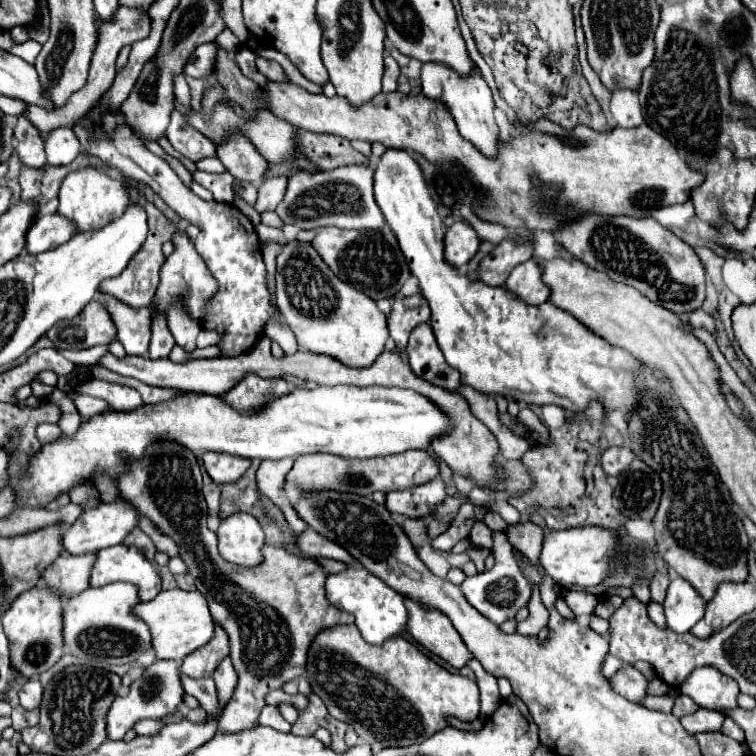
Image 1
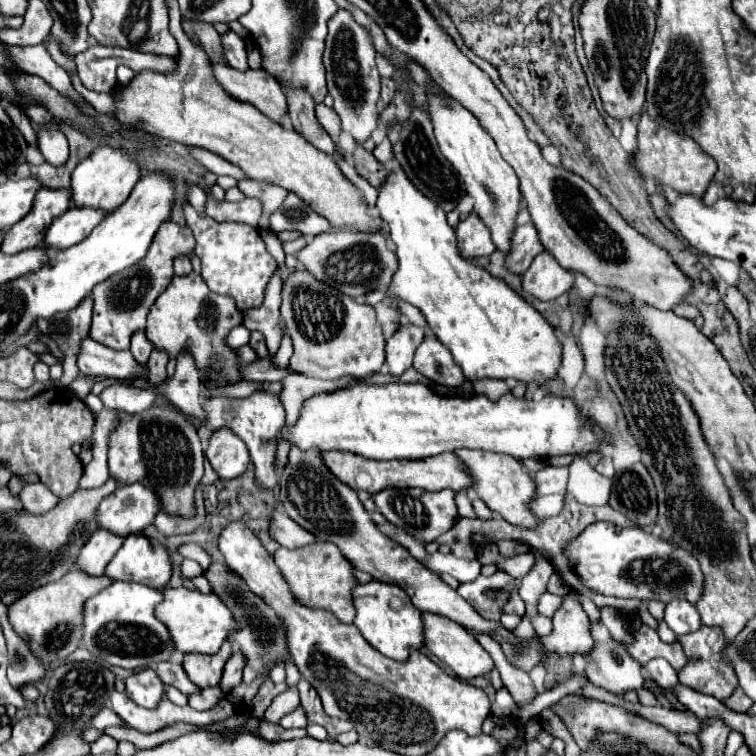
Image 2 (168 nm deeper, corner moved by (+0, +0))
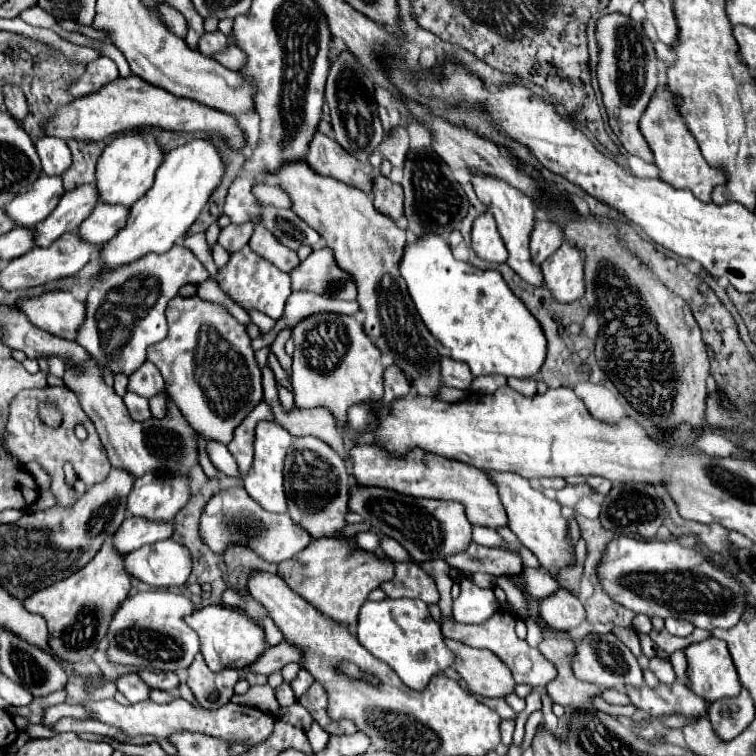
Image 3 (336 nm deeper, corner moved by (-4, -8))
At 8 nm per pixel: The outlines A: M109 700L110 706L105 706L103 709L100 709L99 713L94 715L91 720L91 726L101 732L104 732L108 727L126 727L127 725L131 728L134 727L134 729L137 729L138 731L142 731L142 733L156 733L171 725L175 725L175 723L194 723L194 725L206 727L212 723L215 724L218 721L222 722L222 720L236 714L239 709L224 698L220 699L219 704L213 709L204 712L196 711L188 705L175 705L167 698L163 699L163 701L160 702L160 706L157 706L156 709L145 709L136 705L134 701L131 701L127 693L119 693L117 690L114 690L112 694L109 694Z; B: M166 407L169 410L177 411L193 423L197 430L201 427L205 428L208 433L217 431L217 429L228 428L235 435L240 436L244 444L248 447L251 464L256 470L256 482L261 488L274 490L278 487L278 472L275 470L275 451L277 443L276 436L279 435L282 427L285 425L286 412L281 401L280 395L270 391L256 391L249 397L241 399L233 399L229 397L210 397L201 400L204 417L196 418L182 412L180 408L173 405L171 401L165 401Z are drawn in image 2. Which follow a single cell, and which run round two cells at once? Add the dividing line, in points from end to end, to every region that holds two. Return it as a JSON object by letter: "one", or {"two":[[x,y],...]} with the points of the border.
{"A":{"two":[[110,706],[118,715],[127,724]]},"B":"one"}

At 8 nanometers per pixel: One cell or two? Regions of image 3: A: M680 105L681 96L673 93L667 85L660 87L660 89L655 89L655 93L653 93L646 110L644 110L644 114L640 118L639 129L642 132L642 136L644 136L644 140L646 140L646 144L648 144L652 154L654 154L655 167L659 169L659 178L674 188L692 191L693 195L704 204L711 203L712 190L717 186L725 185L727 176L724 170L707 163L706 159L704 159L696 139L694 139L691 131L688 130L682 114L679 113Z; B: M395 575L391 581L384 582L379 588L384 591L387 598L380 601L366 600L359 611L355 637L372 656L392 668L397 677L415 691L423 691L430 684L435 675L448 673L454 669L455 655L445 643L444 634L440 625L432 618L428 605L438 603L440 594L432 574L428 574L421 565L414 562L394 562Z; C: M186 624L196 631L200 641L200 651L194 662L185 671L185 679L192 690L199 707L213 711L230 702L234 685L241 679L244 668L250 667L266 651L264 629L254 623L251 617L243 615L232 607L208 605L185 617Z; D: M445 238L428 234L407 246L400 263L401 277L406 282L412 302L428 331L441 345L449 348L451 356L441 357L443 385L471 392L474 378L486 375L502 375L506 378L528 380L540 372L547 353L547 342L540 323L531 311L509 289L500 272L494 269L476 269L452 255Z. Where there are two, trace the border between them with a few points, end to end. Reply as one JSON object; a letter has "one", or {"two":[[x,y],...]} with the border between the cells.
{"A":"one","B":{"two":[[387,598],[417,598],[428,604]]},"C":{"two":[[200,652],[204,662],[212,670],[217,671],[228,667],[241,671]]},"D":{"two":[[450,356],[462,361],[474,377]]}}

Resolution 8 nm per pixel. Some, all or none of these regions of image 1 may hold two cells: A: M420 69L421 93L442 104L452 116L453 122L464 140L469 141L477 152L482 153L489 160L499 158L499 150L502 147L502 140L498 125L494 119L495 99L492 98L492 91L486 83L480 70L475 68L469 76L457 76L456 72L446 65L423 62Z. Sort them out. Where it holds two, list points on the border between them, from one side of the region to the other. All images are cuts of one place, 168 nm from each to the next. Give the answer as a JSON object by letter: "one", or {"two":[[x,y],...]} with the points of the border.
{"A":"one"}

